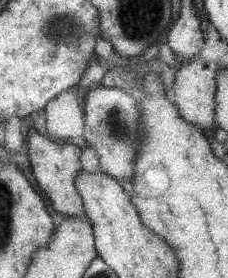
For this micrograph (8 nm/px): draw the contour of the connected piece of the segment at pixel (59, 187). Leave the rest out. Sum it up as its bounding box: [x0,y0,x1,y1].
[28,128,86,216]

